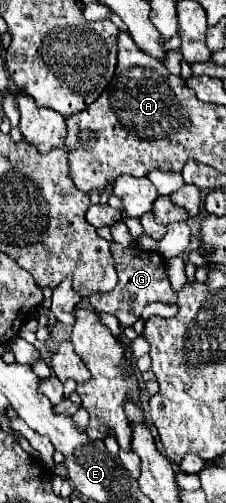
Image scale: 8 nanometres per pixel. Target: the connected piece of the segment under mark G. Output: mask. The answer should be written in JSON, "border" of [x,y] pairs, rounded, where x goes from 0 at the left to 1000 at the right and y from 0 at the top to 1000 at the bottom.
{"border":[[[496,481],[496,509],[504,509],[504,521],[513,521],[522,569],[478,584],[407,584],[398,588],[398,604],[425,620],[469,620],[469,624],[513,628],[531,648],[558,652],[558,648],[584,648],[619,632],[619,620],[646,604],[664,604],[664,600],[770,604],[779,600],[779,581],[761,577],[752,557],[735,549],[735,533],[717,525],[726,513],[699,501],[637,497],[619,489],[549,493],[513,481]]]}

